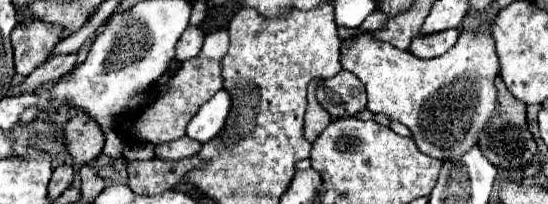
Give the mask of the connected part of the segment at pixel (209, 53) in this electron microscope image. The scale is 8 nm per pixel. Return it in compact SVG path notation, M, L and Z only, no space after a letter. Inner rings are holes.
M222 29L206 35L202 51L194 59L184 61L178 73L168 81L168 89L158 99L154 99L146 109L142 109L140 119L134 121L136 125L134 137L154 145L184 137L186 125L198 113L200 105L206 103L216 91L222 89L222 59L226 51L228 51L228 31Z

